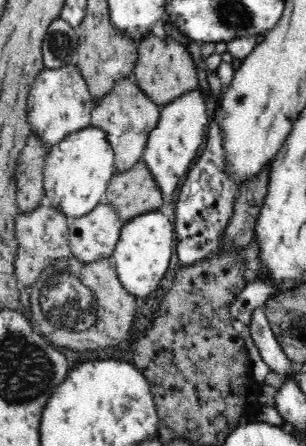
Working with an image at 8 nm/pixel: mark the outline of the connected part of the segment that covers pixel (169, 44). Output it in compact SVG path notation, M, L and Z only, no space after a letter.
M147 32L147 37L138 43L138 58L133 73L137 85L159 106L160 110L183 92L198 88L197 70L187 48L164 32Z

